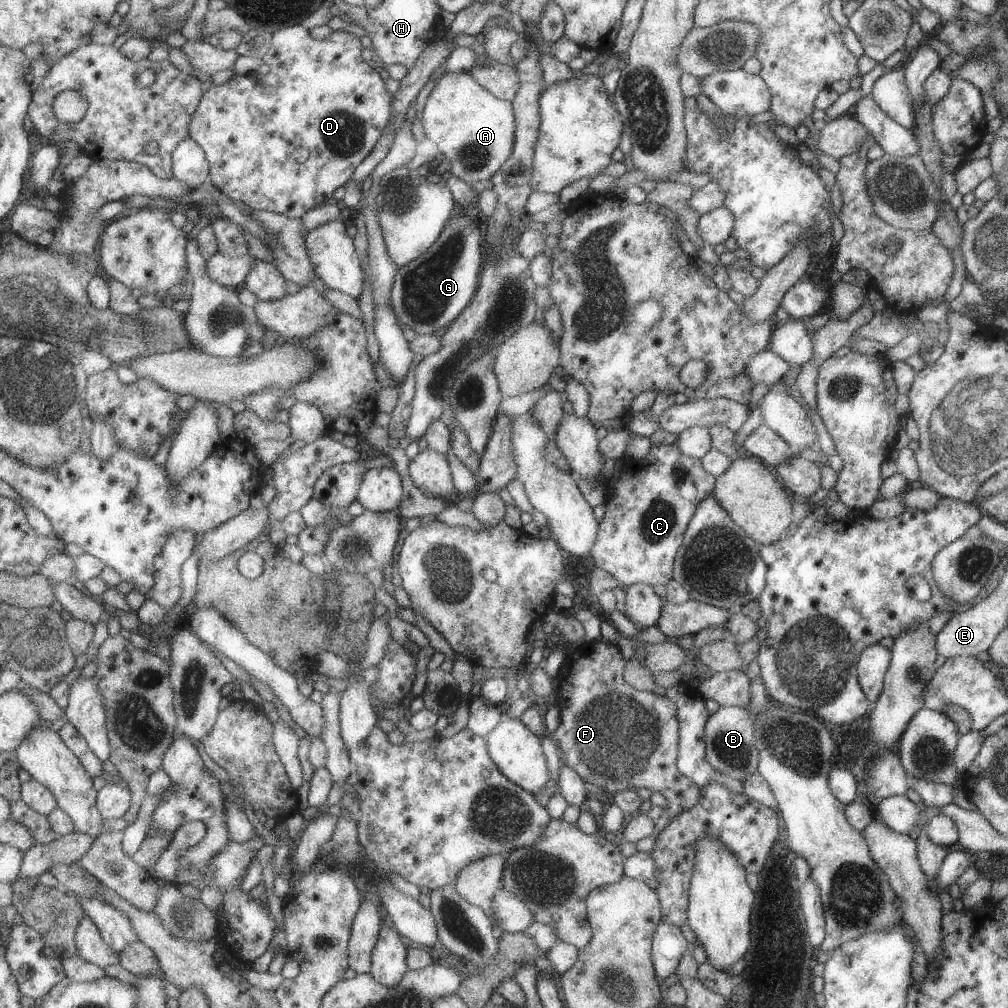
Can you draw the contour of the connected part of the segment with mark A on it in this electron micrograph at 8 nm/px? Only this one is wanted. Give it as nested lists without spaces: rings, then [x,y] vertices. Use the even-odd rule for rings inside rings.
[[[446,72],[429,96],[421,119],[428,138],[438,146],[443,156],[450,159],[453,176],[470,185],[494,178],[514,154],[518,131],[518,117],[514,103],[502,100],[494,92],[484,88],[471,72]]]

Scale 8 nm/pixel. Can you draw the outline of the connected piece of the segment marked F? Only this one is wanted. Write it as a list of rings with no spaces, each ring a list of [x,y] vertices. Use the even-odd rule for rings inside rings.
[[[603,638],[593,639],[591,641],[584,641],[584,646],[580,646],[574,654],[567,656],[567,662],[561,670],[561,679],[559,685],[559,693],[557,704],[561,710],[561,725],[558,730],[553,733],[553,737],[562,748],[565,762],[572,765],[577,773],[577,777],[583,777],[585,782],[596,784],[603,788],[608,793],[609,798],[615,795],[620,790],[638,790],[638,788],[649,788],[654,792],[660,792],[666,798],[666,808],[670,810],[670,816],[678,816],[682,812],[686,812],[696,806],[696,802],[702,796],[701,788],[692,782],[687,776],[684,776],[677,767],[678,749],[679,749],[679,722],[677,718],[677,706],[665,696],[659,696],[651,692],[642,692],[636,689],[630,682],[626,680],[626,661],[619,655],[619,648],[616,643],[611,643]]]

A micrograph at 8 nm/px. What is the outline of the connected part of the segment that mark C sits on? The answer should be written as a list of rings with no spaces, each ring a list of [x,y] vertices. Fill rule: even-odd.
[[[677,443],[653,445],[648,456],[632,459],[624,456],[623,467],[618,472],[618,481],[606,486],[607,502],[605,515],[599,523],[599,539],[592,548],[595,566],[617,578],[625,589],[634,583],[650,586],[667,585],[674,579],[674,561],[678,549],[682,546],[688,523],[696,512],[696,506],[713,494],[716,477],[708,474],[700,459],[686,456],[680,452]]]

